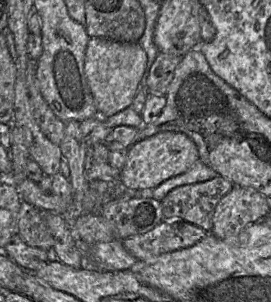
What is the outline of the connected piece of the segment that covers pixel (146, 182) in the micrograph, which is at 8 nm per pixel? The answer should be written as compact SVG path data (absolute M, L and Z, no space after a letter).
M174 131L159 132L134 142L128 148L125 165L120 170L121 182L128 190L150 192L166 180L185 173L198 160L197 146L186 134Z

